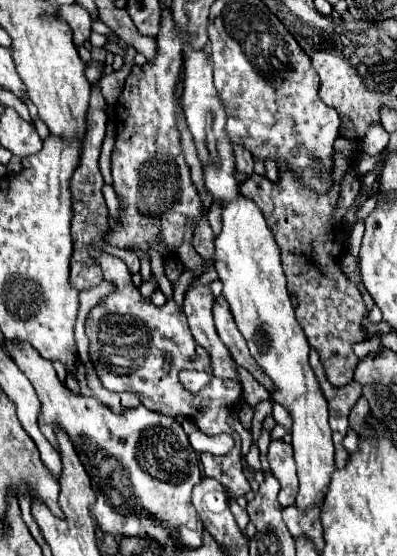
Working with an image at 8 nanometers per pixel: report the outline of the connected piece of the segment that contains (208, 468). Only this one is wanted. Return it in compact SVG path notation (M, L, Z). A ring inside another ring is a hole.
M92 251L96 261L100 263L104 271L104 279L110 279L116 283L116 291L110 293L104 301L100 301L90 313L86 321L86 335L90 339L90 359L96 367L96 373L102 381L102 385L108 391L130 391L136 393L142 401L142 405L150 411L158 411L162 415L184 415L188 417L202 433L206 435L220 435L228 433L234 437L234 449L226 455L210 455L202 453L202 469L206 477L212 477L220 481L224 487L232 491L234 497L246 495L250 491L250 483L244 477L242 467L242 451L240 451L240 437L238 433L228 425L228 413L240 405L242 399L242 385L236 379L220 379L212 375L212 359L208 357L208 351L200 347L188 327L186 315L180 311L180 307L170 301L162 307L152 305L150 299L142 297L140 291L134 287L130 279L130 271L124 261L120 261L114 255ZM164 353L174 355L174 365L168 373L164 373ZM182 369L196 369L206 371L210 375L210 383L198 391L190 393L186 391L180 381L178 373ZM166 379L174 383L174 393L166 393Z

